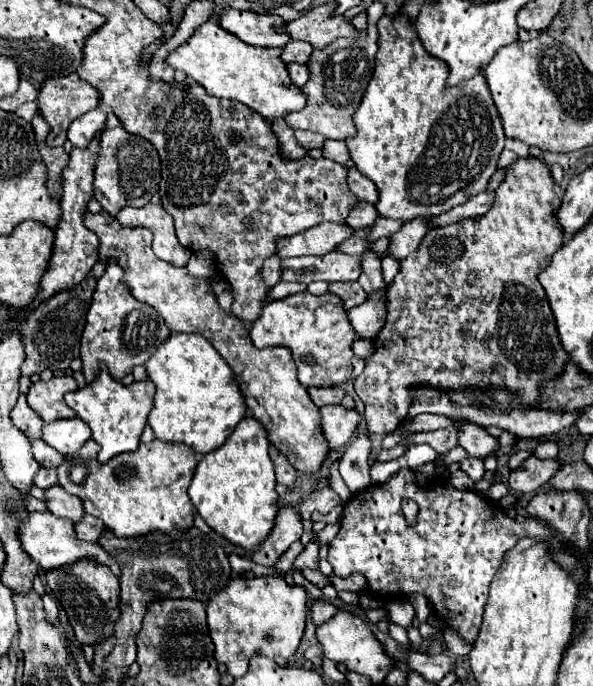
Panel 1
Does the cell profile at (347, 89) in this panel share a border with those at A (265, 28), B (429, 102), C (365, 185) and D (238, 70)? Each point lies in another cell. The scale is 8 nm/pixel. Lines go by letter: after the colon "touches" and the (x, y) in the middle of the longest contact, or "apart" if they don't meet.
A: apart
B: touches (368, 82)
C: apart
D: touches (304, 106)

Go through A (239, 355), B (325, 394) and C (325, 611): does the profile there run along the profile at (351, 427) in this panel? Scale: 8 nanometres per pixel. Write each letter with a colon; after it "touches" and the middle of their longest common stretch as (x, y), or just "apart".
A: touches (323, 431)
B: touches (329, 404)
C: apart

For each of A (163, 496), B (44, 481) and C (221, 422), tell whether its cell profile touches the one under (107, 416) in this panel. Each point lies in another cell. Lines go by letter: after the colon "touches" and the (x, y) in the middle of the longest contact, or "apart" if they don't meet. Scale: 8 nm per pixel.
A: touches (117, 454)
B: apart
C: touches (152, 398)

